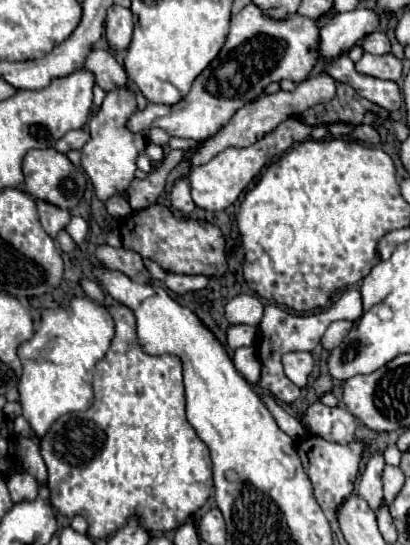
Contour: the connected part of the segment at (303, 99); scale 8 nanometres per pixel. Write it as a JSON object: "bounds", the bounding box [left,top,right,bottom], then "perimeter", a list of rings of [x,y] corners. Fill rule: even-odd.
{"bounds":[190,74,336,166],"perimeter":[[[320,74],[320,76],[314,76],[314,78],[304,80],[302,84],[296,86],[294,92],[284,92],[284,90],[280,90],[280,92],[276,92],[276,94],[264,94],[264,96],[256,98],[254,102],[250,102],[248,106],[240,108],[240,110],[232,116],[232,120],[230,120],[218,134],[214,134],[214,136],[208,138],[206,142],[202,142],[202,144],[200,144],[200,152],[196,152],[196,154],[190,158],[190,162],[192,162],[194,166],[198,166],[198,164],[204,164],[204,162],[212,160],[220,150],[226,150],[228,146],[236,146],[236,148],[250,146],[250,144],[254,144],[256,140],[260,140],[262,136],[266,136],[266,134],[270,134],[272,130],[276,130],[278,124],[282,124],[284,120],[292,118],[294,114],[302,114],[304,110],[316,106],[316,104],[330,102],[330,100],[334,98],[334,94],[336,94],[336,80],[334,80],[332,76],[328,76],[328,74]]]}

